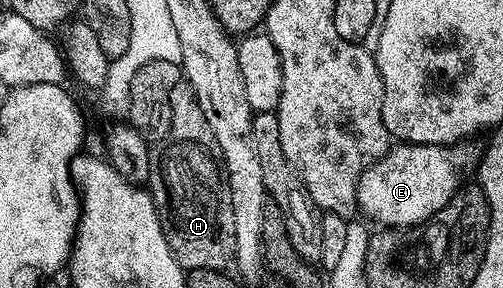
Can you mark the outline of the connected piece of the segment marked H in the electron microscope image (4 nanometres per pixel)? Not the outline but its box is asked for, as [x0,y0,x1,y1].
[148,77,235,272]

